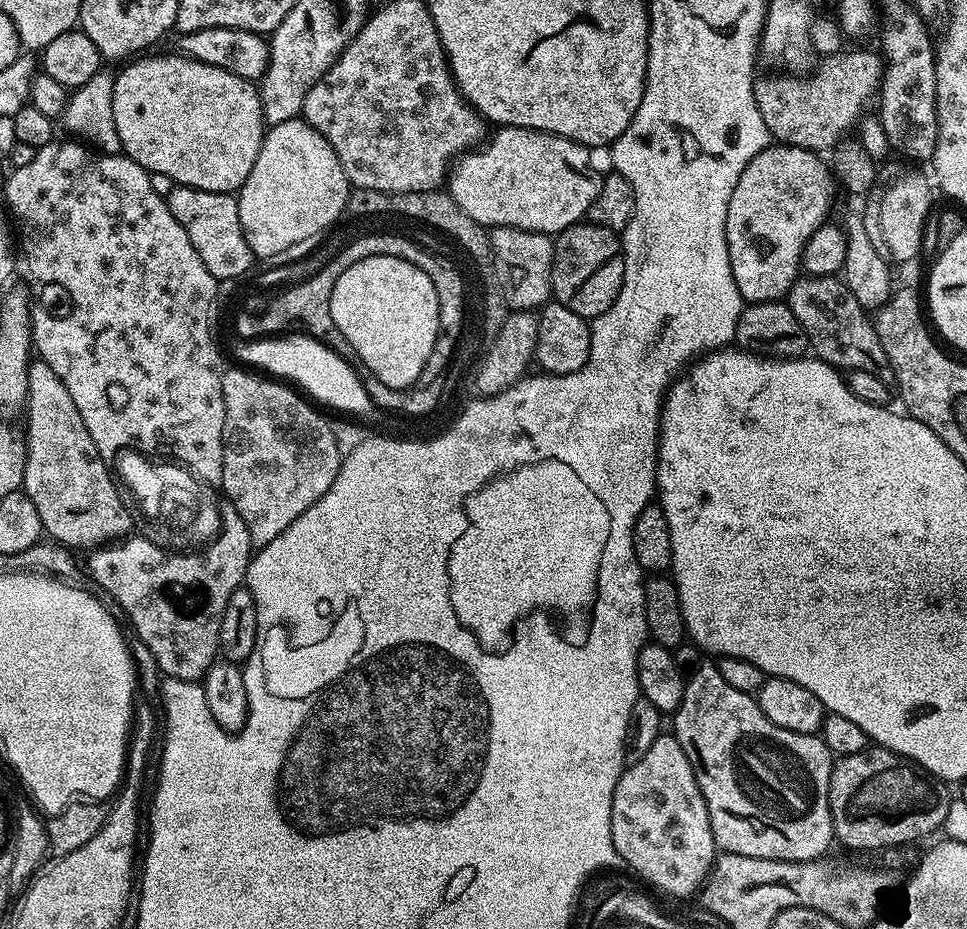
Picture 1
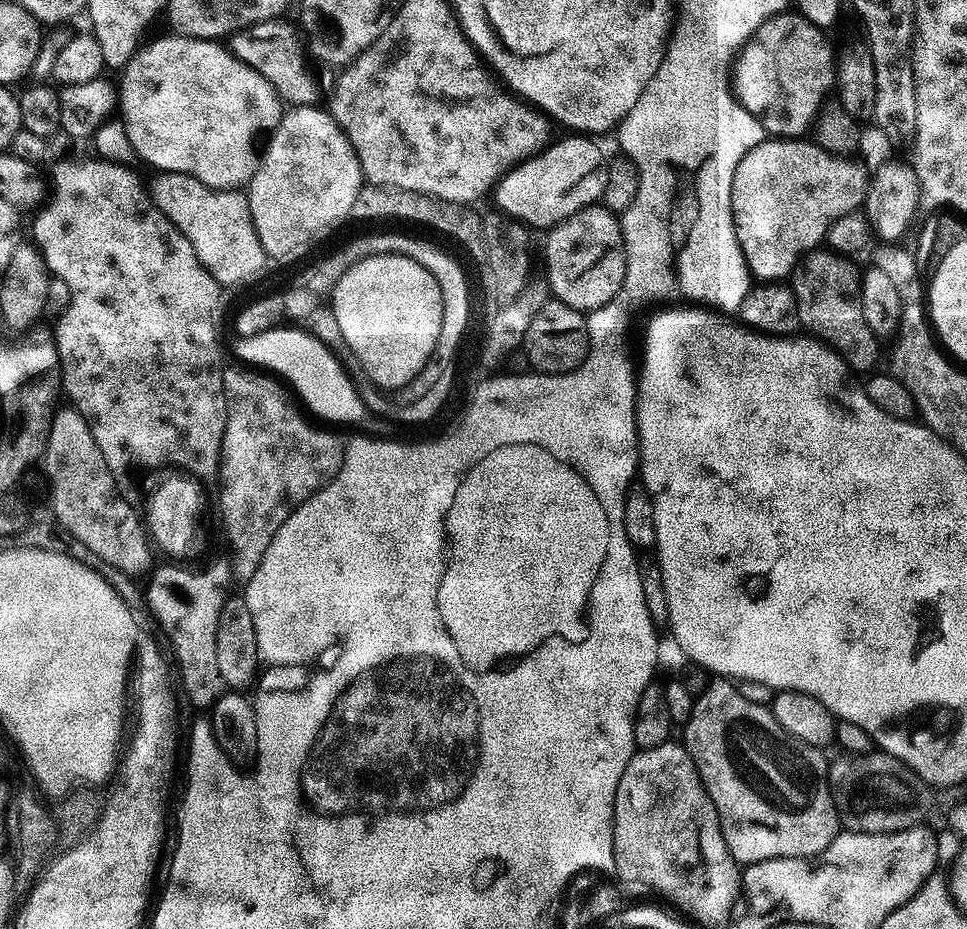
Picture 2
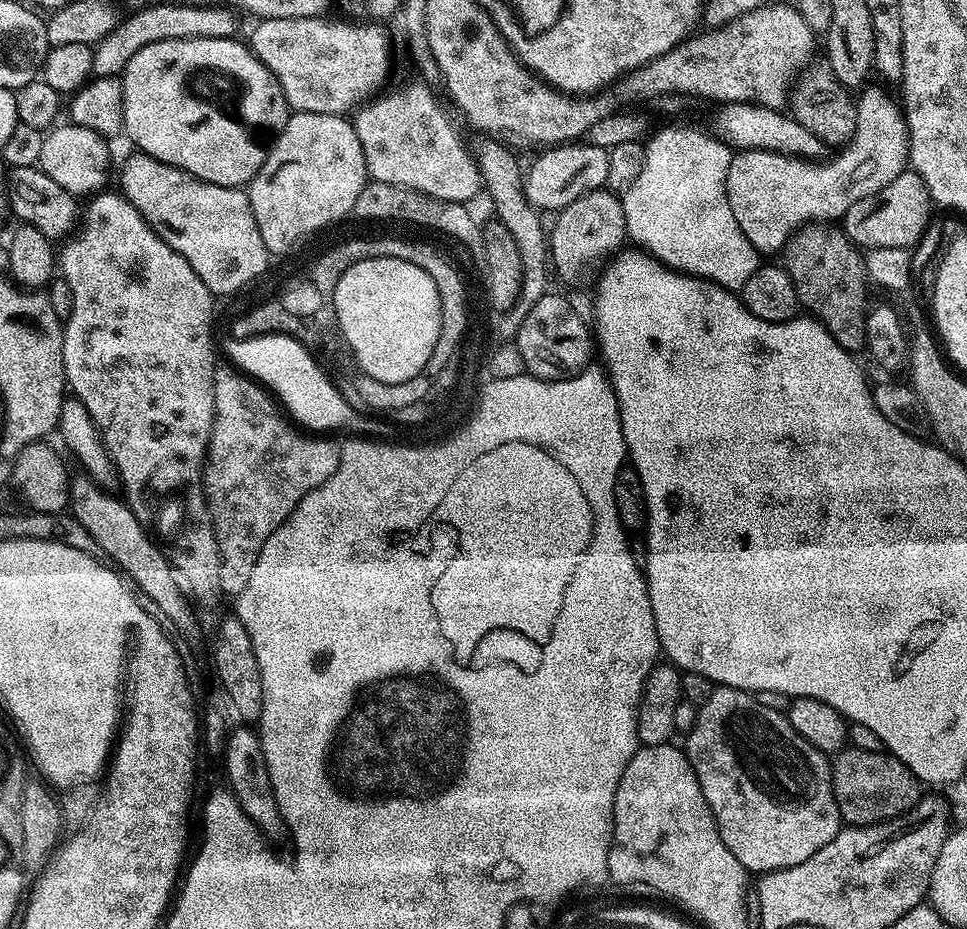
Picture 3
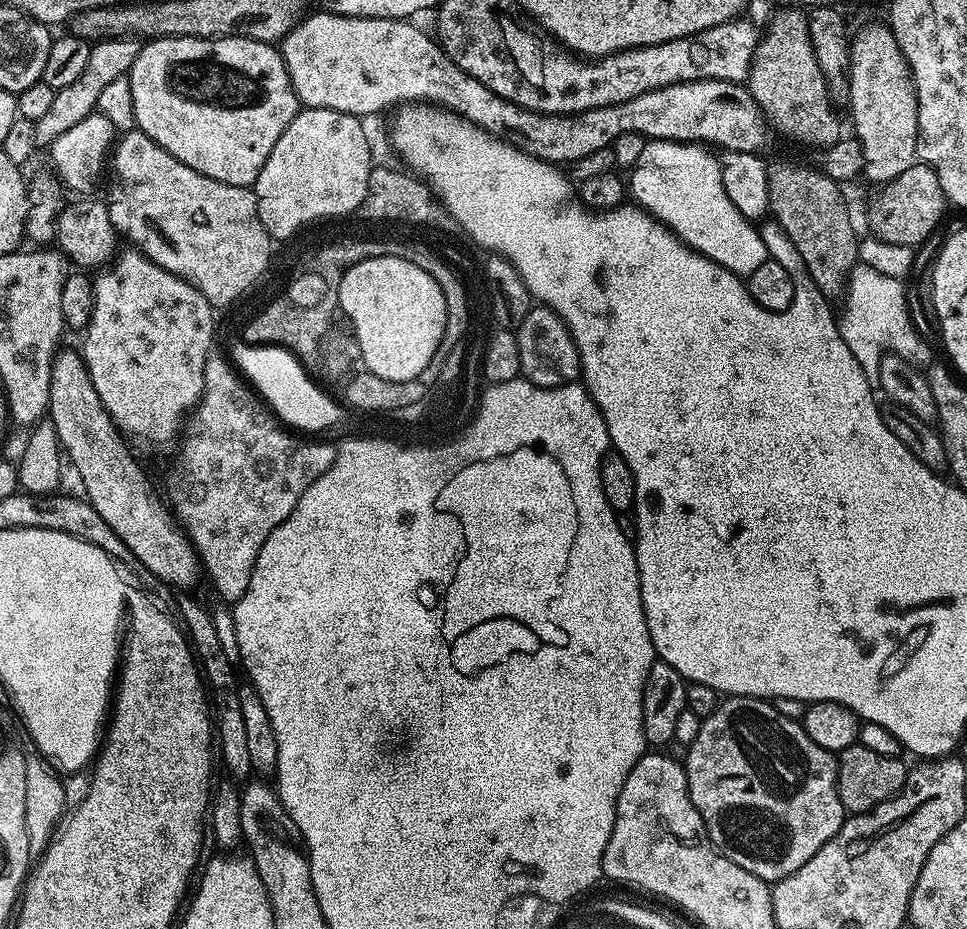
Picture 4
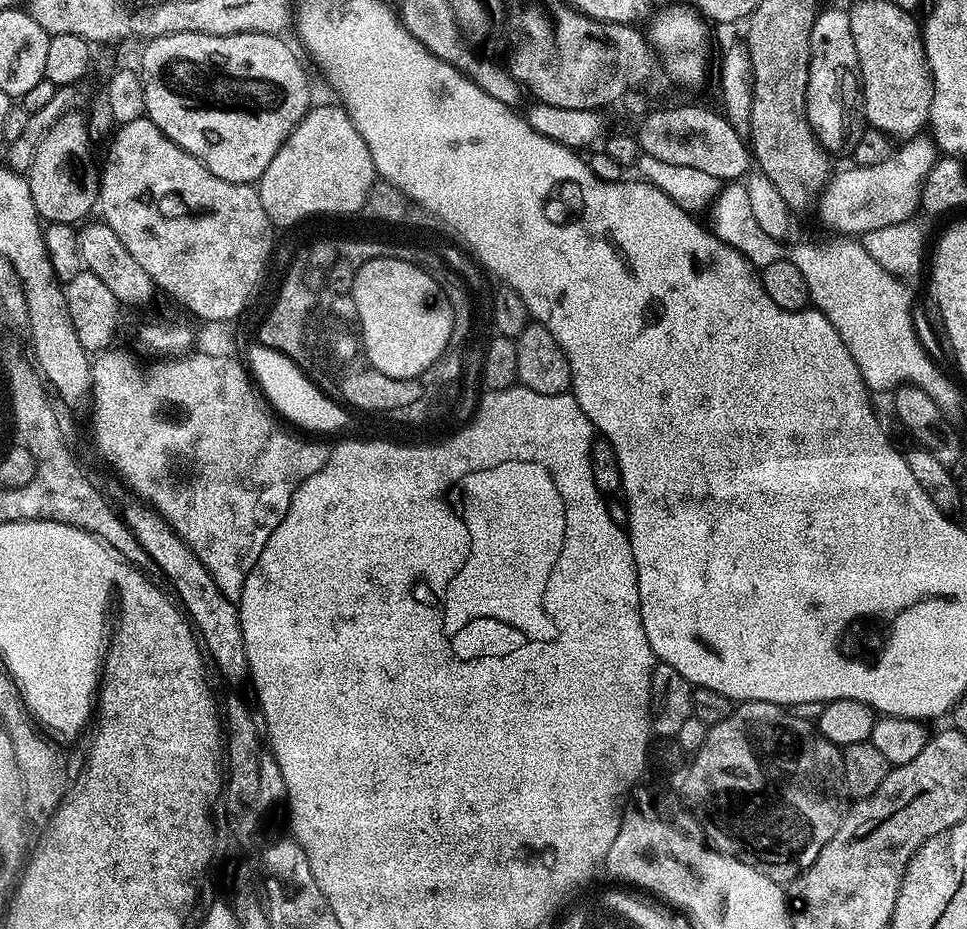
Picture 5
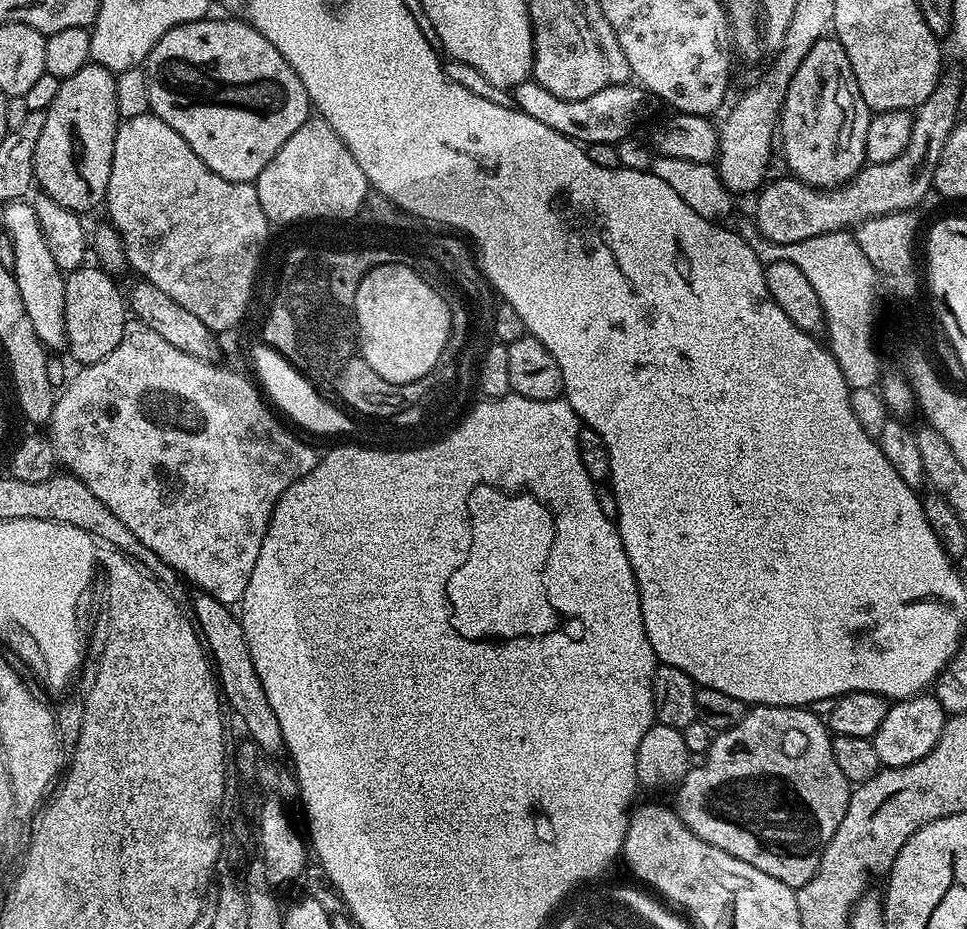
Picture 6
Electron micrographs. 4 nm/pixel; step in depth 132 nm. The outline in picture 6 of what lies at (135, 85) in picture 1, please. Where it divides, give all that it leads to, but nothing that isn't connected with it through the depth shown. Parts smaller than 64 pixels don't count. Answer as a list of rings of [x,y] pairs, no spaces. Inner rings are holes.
[[[235,18],[192,21],[172,28],[153,47],[146,61],[151,115],[174,126],[182,138],[218,174],[227,180],[254,182],[262,170],[286,146],[286,138],[310,119],[310,101],[298,74],[274,50],[272,43],[258,30]]]

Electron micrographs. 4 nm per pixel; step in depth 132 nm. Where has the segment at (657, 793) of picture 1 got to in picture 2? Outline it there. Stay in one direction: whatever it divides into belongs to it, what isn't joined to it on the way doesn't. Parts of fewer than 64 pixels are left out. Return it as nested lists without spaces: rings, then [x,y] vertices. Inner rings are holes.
[[[665,742],[653,748],[633,752],[622,778],[618,782],[613,818],[612,845],[619,862],[664,862],[664,870],[672,870],[672,878],[684,878],[688,894],[706,894],[706,900],[716,902],[716,910],[735,907],[742,876],[736,860],[728,853],[726,842],[720,833],[718,814],[710,794],[706,794],[702,778],[685,750],[683,743]]]

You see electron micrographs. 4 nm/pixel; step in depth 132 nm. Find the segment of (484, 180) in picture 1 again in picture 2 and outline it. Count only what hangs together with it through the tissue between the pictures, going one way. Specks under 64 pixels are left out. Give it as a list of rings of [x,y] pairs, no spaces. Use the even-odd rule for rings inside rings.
[[[568,134],[565,140],[560,140],[557,144],[549,143],[539,154],[521,160],[495,181],[494,193],[496,192],[495,207],[503,215],[519,220],[522,224],[527,224],[529,229],[547,230],[558,222],[570,218],[570,214],[578,214],[578,210],[588,208],[597,203],[603,197],[606,190],[606,178],[608,177],[609,161],[604,160],[604,152],[595,144],[595,139],[584,134]]]

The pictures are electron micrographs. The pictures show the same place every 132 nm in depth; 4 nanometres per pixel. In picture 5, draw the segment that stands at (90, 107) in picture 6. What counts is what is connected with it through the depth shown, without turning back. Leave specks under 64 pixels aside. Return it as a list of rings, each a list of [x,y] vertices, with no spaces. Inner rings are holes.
[[[66,115],[38,142],[38,154],[28,171],[30,198],[34,198],[34,210],[41,221],[48,224],[79,225],[88,211],[98,204],[100,181],[98,168],[92,165],[92,156],[88,153],[90,137],[83,115]],[[81,219],[81,220],[80,220]],[[80,220],[80,221],[79,221]]]

